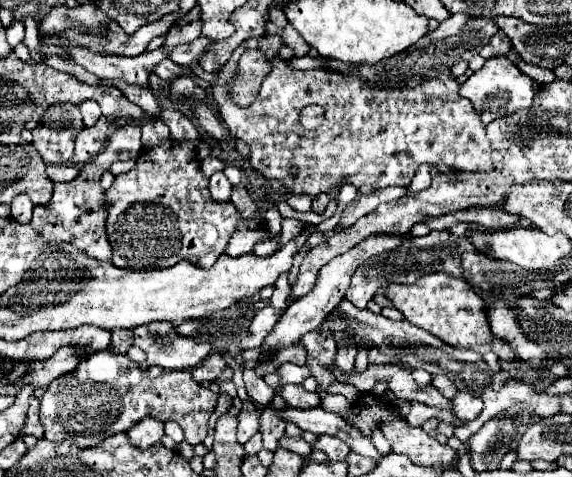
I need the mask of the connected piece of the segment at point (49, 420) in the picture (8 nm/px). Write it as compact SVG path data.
M97 351L81 359L79 367L55 379L41 397L39 419L45 429L45 439L53 443L75 441L79 447L93 447L103 439L129 431L145 417L159 421L175 421L185 431L185 441L191 445L203 443L209 431L209 415L217 407L217 397L211 389L193 381L189 371L165 371L149 379L129 361L127 355L113 351Z

